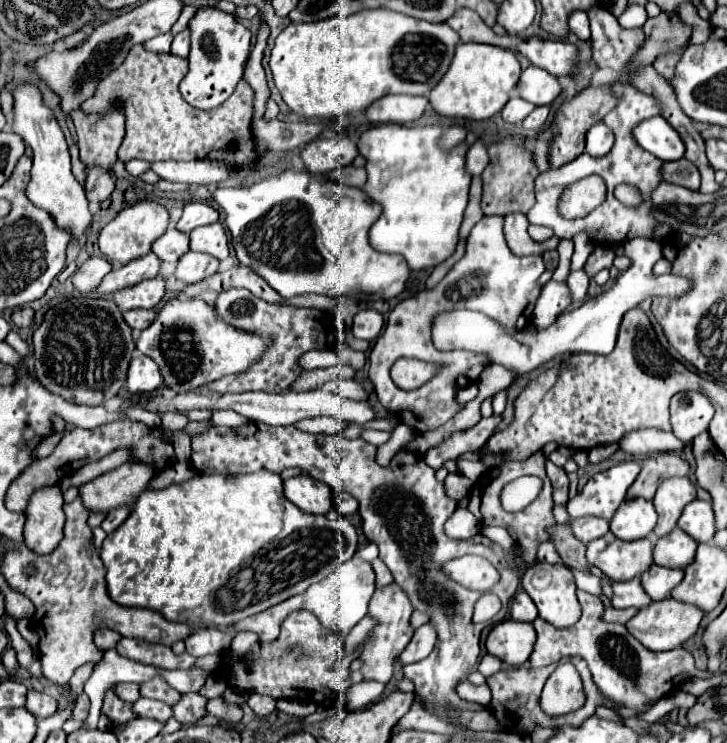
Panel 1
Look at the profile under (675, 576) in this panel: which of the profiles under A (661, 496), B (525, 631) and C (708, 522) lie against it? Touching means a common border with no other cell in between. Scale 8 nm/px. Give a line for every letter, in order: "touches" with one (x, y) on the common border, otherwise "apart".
A: apart
B: apart
C: apart

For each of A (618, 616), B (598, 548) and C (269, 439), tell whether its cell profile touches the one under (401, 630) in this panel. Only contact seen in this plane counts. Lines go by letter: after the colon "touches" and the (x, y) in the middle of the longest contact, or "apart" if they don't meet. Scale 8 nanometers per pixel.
A: apart
B: apart
C: touches (406, 594)

